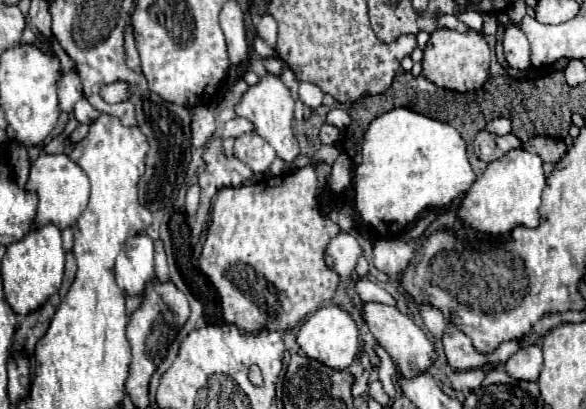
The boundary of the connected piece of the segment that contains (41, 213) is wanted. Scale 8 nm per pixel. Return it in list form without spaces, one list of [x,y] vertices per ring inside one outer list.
[[[41,153],[31,165],[27,189],[37,191],[37,195],[39,195],[37,219],[35,219],[37,225],[55,223],[59,229],[71,227],[71,225],[75,225],[79,215],[85,211],[85,205],[89,201],[89,177],[87,177],[87,173],[65,153],[57,153],[57,155]]]

